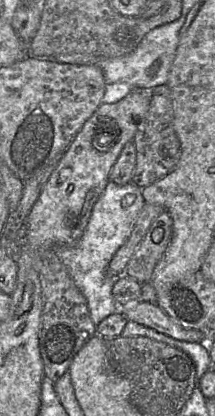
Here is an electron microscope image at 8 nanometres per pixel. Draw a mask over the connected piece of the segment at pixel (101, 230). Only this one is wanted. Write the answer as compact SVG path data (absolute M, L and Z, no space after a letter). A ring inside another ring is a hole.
M109 181L93 207L88 224L80 240L72 246L53 248L62 264L66 267L75 285L86 298L90 317L96 327L106 317L118 312L119 310L119 307L112 295L112 288L118 276L109 275L108 267L115 253L130 236L136 219L144 206L145 201L142 194L142 188L138 187L133 182L125 185L117 185L112 181Z

